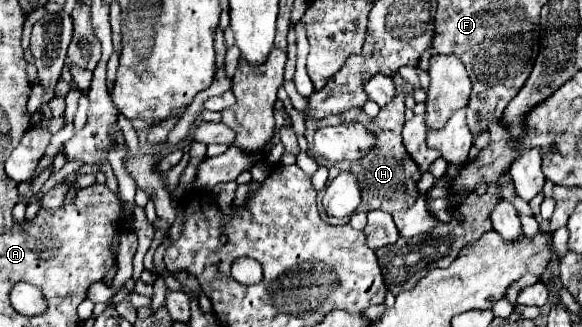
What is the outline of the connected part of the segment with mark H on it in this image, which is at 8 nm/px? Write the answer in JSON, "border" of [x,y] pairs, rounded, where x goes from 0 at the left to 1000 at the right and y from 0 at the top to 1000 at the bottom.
{"border":[[[679,223],[675,232],[679,245],[679,263],[682,263],[682,294],[672,318],[665,318],[662,330],[655,330],[655,349],[648,361],[634,361],[624,336],[613,336],[613,330],[603,330],[589,349],[569,349],[555,367],[527,367],[524,385],[527,385],[527,428],[534,440],[538,428],[538,404],[548,398],[552,385],[572,385],[572,379],[586,379],[586,373],[620,373],[627,391],[634,391],[637,404],[644,404],[648,416],[648,446],[644,446],[644,465],[637,465],[637,477],[624,483],[624,489],[613,489],[613,495],[603,495],[603,520],[613,526],[617,538],[617,563],[620,563],[620,599],[624,599],[624,618],[617,630],[620,648],[637,648],[637,642],[658,642],[658,648],[686,648],[686,642],[699,642],[713,624],[716,612],[716,557],[723,544],[723,526],[716,514],[716,502],[706,489],[706,477],[699,471],[699,459],[692,453],[689,440],[689,398],[692,398],[692,379],[696,379],[696,281],[692,281],[692,239],[689,226]]]}

